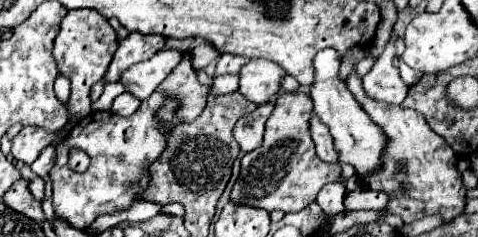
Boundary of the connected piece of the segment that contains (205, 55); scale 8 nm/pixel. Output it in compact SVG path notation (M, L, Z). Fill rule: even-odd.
M199 44L191 50L191 60L193 60L193 68L203 70L205 66L209 66L215 58L219 56L219 52L215 52L215 46L211 44Z

